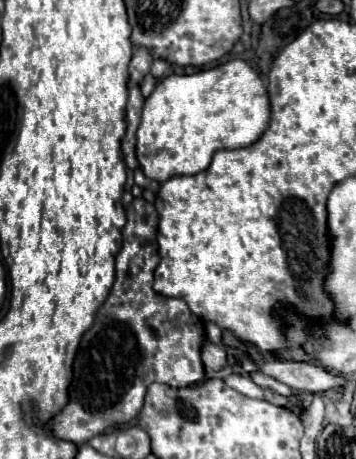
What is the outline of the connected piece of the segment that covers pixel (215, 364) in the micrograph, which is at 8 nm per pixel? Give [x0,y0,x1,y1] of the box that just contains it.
[201,339,225,371]

